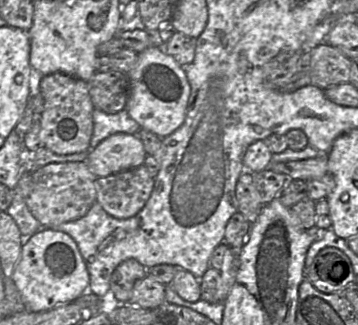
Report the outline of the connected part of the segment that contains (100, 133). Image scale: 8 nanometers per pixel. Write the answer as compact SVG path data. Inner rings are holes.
M126 108L115 114L106 114L94 109L93 123L94 129L89 149L96 148L97 145L111 135L118 133L137 135L141 129L139 124L128 115Z

